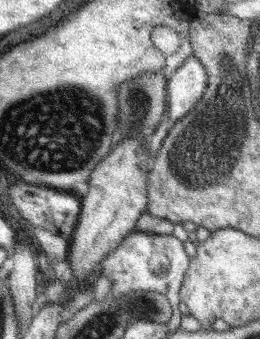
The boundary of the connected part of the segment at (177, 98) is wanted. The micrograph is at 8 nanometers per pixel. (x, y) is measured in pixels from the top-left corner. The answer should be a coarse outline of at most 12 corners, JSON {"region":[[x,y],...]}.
{"region":[[190,56],[172,75],[170,122],[186,116],[209,84],[206,67]]}

